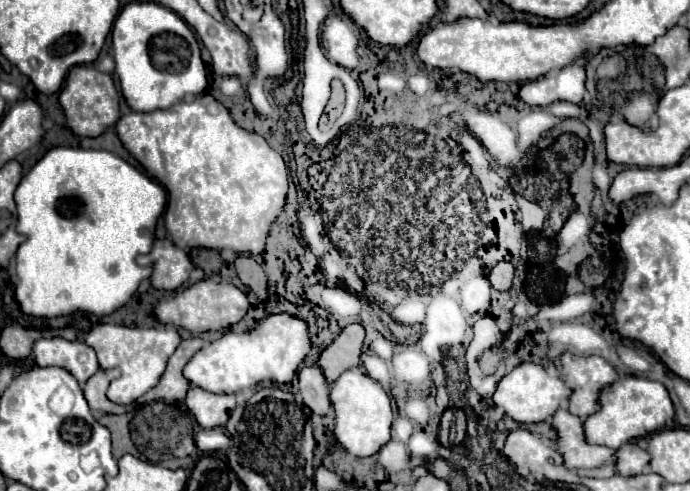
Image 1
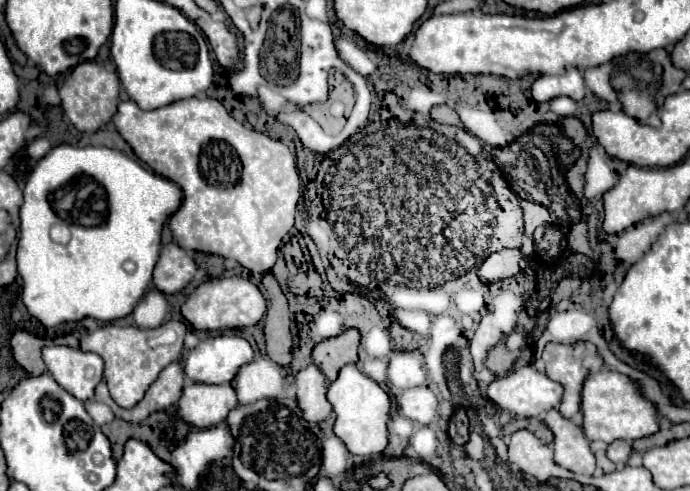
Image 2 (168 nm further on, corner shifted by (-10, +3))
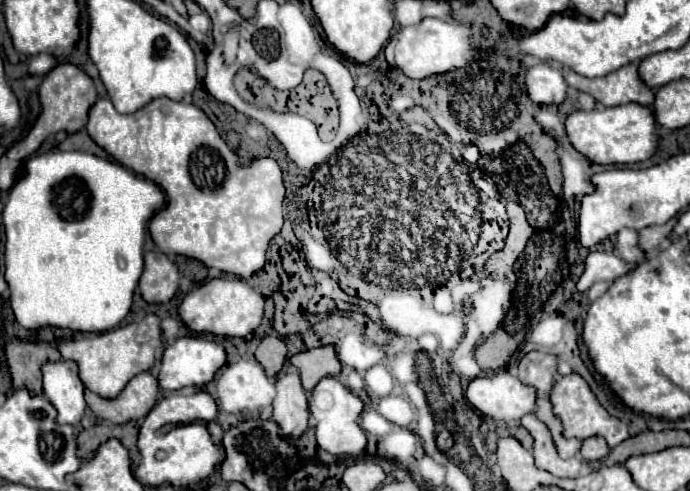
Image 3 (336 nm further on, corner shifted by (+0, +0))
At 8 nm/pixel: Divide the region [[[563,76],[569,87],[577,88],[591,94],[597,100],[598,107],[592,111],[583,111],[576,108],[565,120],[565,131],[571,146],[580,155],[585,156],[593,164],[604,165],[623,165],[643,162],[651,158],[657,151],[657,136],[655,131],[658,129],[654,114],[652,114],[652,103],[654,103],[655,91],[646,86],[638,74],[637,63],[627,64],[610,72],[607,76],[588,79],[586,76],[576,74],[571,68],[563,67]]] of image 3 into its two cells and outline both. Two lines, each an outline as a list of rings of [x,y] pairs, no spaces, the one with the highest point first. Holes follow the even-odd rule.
[[[637,63],[627,64],[607,76],[588,79],[563,67],[563,76],[569,87],[591,94],[598,106],[613,107],[626,104],[641,104],[651,107],[655,91],[646,86],[638,74]]]
[[[626,104],[622,106],[601,107],[598,106],[592,111],[583,111],[576,108],[565,120],[565,131],[571,146],[580,155],[585,156],[593,164],[604,165],[623,165],[643,162],[651,158],[657,151],[657,136],[655,131],[658,129],[651,107],[641,106],[641,104]]]

